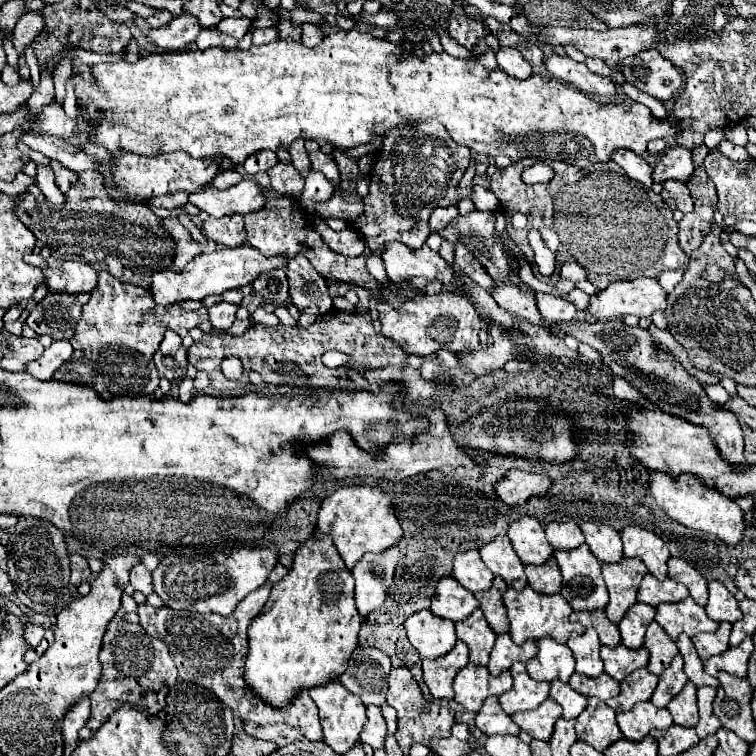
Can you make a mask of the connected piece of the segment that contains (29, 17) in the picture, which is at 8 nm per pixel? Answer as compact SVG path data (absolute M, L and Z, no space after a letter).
M36 11L26 13L18 19L16 27L12 29L12 43L18 55L24 53L24 49L34 41L34 37L42 31L42 27L44 27L44 19Z

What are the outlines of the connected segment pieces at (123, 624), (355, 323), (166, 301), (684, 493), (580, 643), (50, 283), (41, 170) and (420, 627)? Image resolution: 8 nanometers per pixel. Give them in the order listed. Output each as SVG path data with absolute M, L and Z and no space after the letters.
M114 617L104 635L104 645L100 653L102 675L96 691L90 695L92 713L86 721L90 731L102 727L102 723L122 705L132 705L148 715L156 715L166 705L166 679L170 679L170 653L168 647L160 641L144 633L140 625L128 623L120 617Z
M353 310L352 313L332 311L328 315L322 315L308 329L300 329L284 323L278 323L276 327L264 327L254 323L240 337L230 337L230 335L220 337L220 335L204 333L202 341L194 341L192 347L188 349L188 359L190 359L190 365L194 365L198 371L206 371L212 387L220 391L238 389L238 383L228 381L220 371L220 363L224 355L236 355L244 363L244 373L250 373L250 371L256 371L260 375L278 373L290 379L306 381L312 387L330 387L328 369L322 365L322 355L330 349L348 353L352 361L358 365L364 361L366 365L364 369L368 371L388 365L392 357L402 353L396 341L390 341L384 335L374 331L374 325L368 313L357 313Z
M234 247L234 249L220 249L214 253L202 253L192 263L188 263L182 271L160 271L152 277L152 299L156 303L154 315L164 315L168 305L182 303L182 301L202 301L206 295L224 293L228 289L236 289L242 285L250 285L258 273L266 273L278 267L286 267L288 257L264 257L254 247Z
M650 471L650 477L648 479L650 479L648 481L650 491L654 493L654 501L658 503L660 509L664 509L664 513L670 519L682 523L684 527L712 533L712 535L720 537L722 541L726 541L728 545L740 543L742 531L746 529L744 513L742 513L742 509L730 497L722 495L718 489L706 487L694 475L670 477L670 475L662 473L662 471Z
M586 629L584 633L572 633L566 643L576 659L576 671L588 677L598 677L604 673L604 665L600 659L600 641L596 631Z
M56 257L46 259L48 267L42 269L44 285L54 293L90 293L96 287L96 271L88 263L64 261Z
M40 165L38 167L38 181L36 181L36 185L38 185L38 189L42 191L42 195L50 201L50 203L54 203L54 205L64 205L64 193L56 187L56 183L54 183L54 173L52 173L52 169L48 167L48 165Z
M418 611L404 623L408 641L422 659L438 659L456 645L454 623L440 619L430 611Z

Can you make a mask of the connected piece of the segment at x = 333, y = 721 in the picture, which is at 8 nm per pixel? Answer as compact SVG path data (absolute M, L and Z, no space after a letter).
M330 681L322 687L312 687L310 697L314 699L320 711L320 723L322 723L322 733L324 733L322 741L330 745L338 755L344 755L350 747L354 747L354 743L360 737L360 731L366 719L366 705L362 703L358 695L350 693L340 681Z

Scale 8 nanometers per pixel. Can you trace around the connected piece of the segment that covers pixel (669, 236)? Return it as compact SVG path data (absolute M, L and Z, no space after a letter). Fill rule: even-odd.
M526 157L498 169L490 177L490 189L500 199L512 241L520 247L538 279L556 283L562 263L570 259L584 267L588 281L600 289L606 289L620 279L632 281L636 277L660 277L664 271L688 265L688 255L678 245L678 223L664 199L642 183L628 179L624 169L616 167L614 161L596 163L588 169L556 161L556 175L550 183L526 185L520 175L524 167L535 162L534 157ZM514 213L524 213L528 217L524 229L514 229L510 225ZM530 229L540 231L544 245L556 253L556 271L552 277L542 277L538 273L534 251L528 243Z

